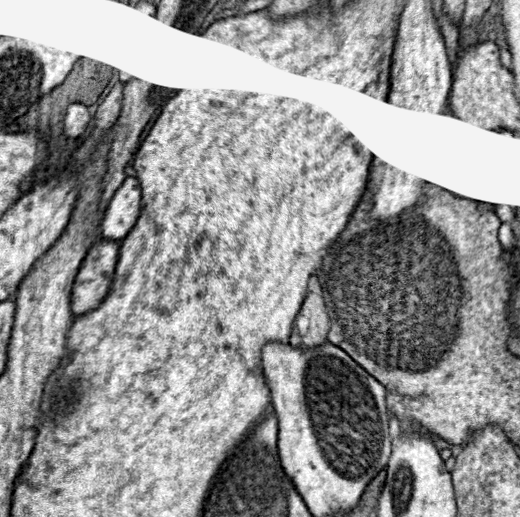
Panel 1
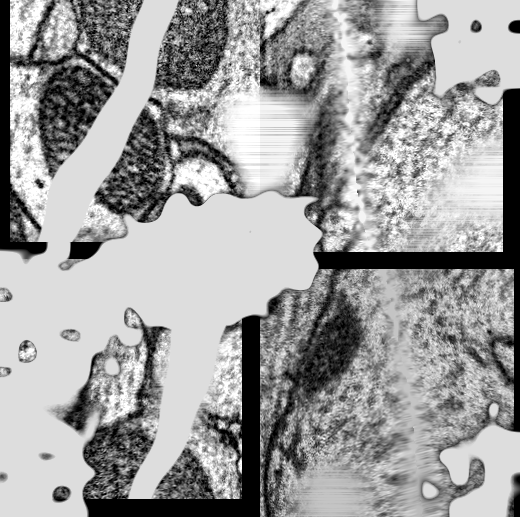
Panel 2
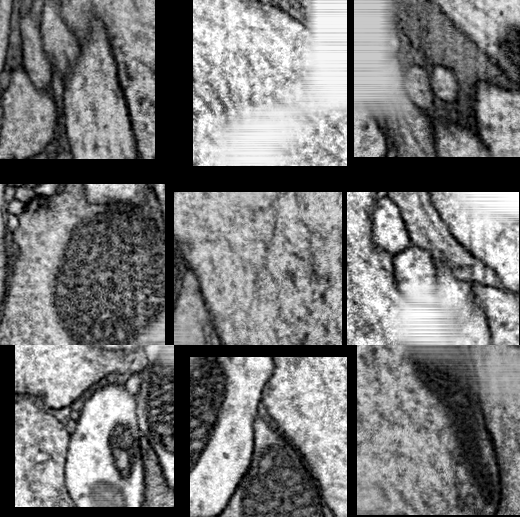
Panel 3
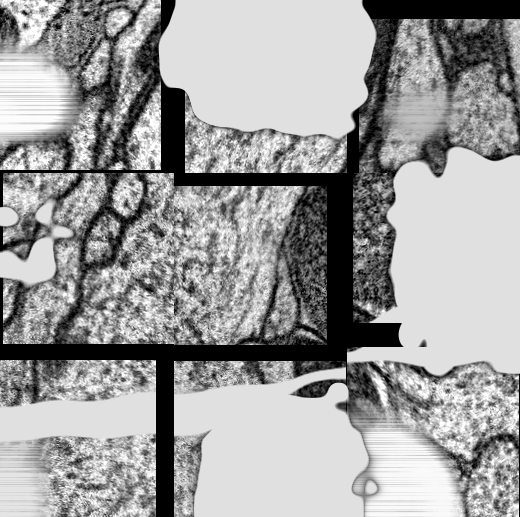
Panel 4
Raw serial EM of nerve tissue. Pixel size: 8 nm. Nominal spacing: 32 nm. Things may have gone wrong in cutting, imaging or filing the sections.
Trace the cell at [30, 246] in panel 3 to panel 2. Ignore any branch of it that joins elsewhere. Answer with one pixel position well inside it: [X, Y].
[188, 15]

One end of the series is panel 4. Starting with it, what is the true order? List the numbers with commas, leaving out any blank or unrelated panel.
4, 1, 2, 3

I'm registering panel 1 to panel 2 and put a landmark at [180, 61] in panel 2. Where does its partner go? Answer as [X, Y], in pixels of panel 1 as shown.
[402, 345]

